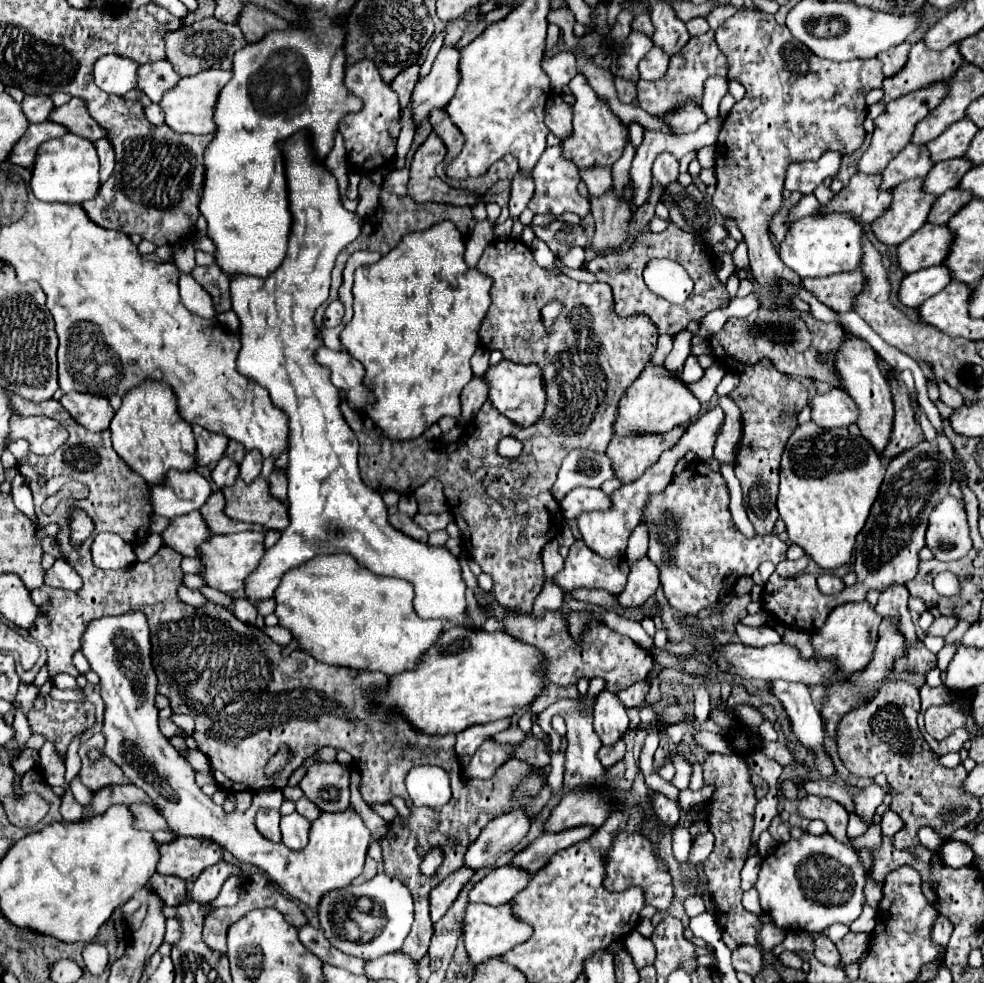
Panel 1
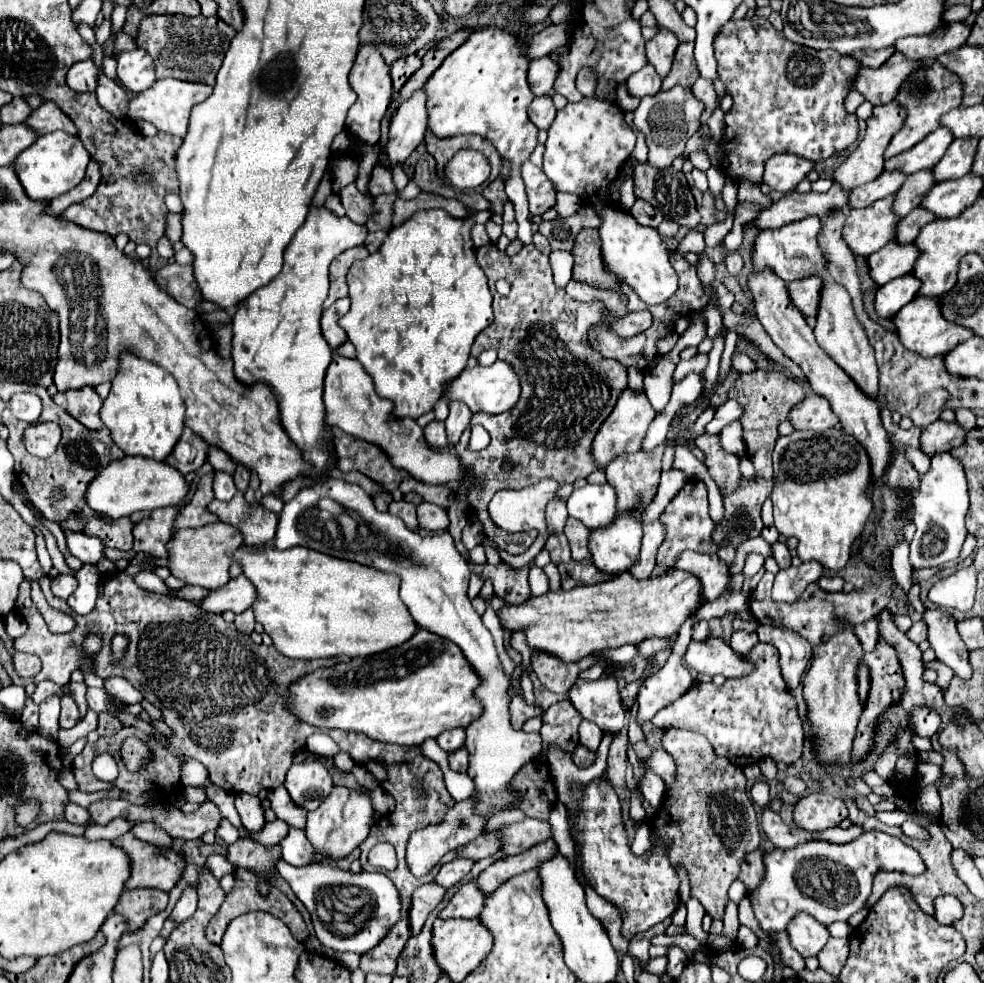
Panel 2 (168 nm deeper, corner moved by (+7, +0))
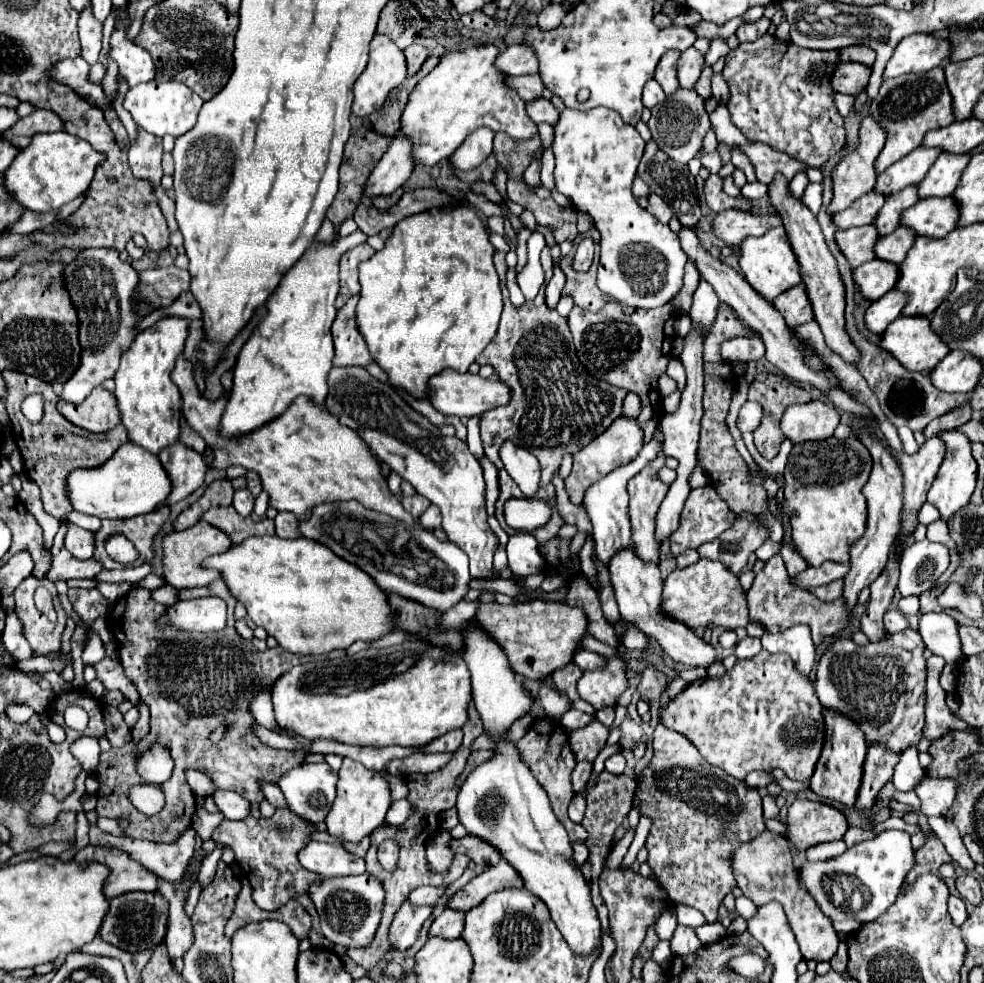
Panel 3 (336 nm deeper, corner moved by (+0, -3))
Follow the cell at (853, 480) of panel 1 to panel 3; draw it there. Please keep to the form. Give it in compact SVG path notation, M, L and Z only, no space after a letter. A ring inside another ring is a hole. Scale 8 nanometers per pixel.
M850 435L844 441L830 437L826 441L806 441L792 447L784 471L784 481L786 481L784 511L786 515L790 515L794 543L798 545L798 551L802 553L808 565L820 567L824 561L836 561L836 563L850 561L848 551L852 543L860 539L866 531L868 509L866 509L866 497L862 495L862 487L866 485L870 471L872 471L872 457L856 435Z

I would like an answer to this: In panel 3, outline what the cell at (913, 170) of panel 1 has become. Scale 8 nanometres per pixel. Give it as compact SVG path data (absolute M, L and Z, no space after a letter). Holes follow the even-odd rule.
M866 193L862 199L856 199L856 203L852 203L852 207L836 213L832 219L832 223L838 229L850 229L850 227L862 227L868 225L876 219L876 213L880 211L880 207L884 205L886 197L876 195L876 193Z

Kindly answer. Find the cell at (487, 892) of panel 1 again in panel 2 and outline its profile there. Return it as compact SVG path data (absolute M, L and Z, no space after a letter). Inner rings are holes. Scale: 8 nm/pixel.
M471 880L459 886L451 902L441 910L439 918L473 918L481 914L483 904L485 904L485 894Z

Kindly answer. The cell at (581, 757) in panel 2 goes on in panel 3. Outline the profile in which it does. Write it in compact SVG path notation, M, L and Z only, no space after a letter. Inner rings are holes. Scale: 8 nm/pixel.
M578 761L576 769L572 771L572 789L574 793L582 793L588 779L590 779L590 773L592 773L592 763L588 761Z

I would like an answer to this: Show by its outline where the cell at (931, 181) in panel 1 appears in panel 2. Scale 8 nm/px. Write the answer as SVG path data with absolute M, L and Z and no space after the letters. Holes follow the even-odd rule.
M925 170L925 172L917 172L913 176L907 176L905 184L899 188L893 210L897 216L907 216L913 208L917 208L921 204L921 198L925 198L925 192L929 192L929 188L933 188L937 184L937 180L933 180L933 170Z

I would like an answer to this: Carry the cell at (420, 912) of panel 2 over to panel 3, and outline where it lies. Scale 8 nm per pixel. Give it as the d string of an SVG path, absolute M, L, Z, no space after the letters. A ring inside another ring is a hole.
M404 903L396 911L390 931L388 931L388 941L392 943L392 949L394 951L408 949L416 941L422 929L422 923L430 917L430 913L432 913L432 907L414 907L414 905Z

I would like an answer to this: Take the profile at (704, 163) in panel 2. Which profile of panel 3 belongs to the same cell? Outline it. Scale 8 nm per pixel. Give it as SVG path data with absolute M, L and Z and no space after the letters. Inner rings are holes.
M714 151L714 153L710 153L710 155L704 155L704 157L702 157L702 165L704 165L704 167L708 167L708 169L710 169L710 173L718 173L718 171L722 169L722 159L720 159L720 155Z

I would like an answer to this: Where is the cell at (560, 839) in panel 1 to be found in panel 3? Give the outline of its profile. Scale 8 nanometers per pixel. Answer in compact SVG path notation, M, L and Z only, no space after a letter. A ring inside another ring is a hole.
M500 861L498 865L488 867L480 875L472 877L466 883L466 887L456 891L450 897L448 907L454 909L454 911L464 911L466 913L472 907L480 905L490 893L508 889L508 887L521 888L523 887L523 881L520 879L520 875L506 861Z

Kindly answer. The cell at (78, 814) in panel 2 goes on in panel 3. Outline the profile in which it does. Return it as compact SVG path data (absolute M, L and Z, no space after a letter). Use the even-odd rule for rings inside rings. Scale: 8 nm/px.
M96 825L90 827L90 845L98 845L98 847L116 847L122 849L124 853L128 853L134 861L138 861L142 867L146 867L148 871L152 871L156 877L166 879L172 885L178 885L186 873L188 861L194 853L194 829L188 829L186 833L182 833L182 837L172 843L172 845L164 845L164 843L152 843L152 841L142 841L142 839L132 839L132 837L114 837L108 833L102 833Z

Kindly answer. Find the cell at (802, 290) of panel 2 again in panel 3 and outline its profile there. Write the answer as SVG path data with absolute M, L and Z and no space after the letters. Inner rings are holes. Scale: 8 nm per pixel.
M796 285L784 293L780 293L772 305L784 315L786 323L790 329L802 325L802 323L808 323L814 319L814 313L812 313L812 305L806 297L806 289L804 285Z

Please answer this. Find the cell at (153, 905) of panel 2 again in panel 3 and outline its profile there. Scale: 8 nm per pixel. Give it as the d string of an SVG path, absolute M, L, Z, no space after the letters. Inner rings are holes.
M132 891L132 893L118 895L118 897L110 899L110 909L108 909L108 915L104 917L104 923L100 927L100 937L106 943L112 943L118 949L128 951L128 953L146 951L146 949L156 947L164 941L166 919L168 919L166 915L168 915L168 905L160 893Z

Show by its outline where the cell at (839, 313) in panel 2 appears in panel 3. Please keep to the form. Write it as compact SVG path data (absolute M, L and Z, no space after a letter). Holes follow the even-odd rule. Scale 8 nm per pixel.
M776 175L776 179L768 185L768 197L770 197L770 205L784 219L782 225L786 229L792 251L798 259L802 283L806 285L806 295L814 309L814 319L818 321L828 347L832 351L836 351L844 361L856 365L856 361L860 359L860 353L852 345L852 341L844 329L844 307L846 307L844 285L842 285L842 279L840 279L840 273L836 267L836 259L832 257L832 253L826 247L826 241L824 241L824 235L816 221L816 215L812 215L812 211L808 211L808 207L804 207L802 199L794 197L790 193L790 183L784 179L784 175Z

